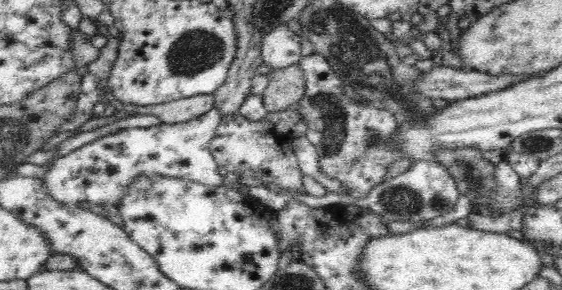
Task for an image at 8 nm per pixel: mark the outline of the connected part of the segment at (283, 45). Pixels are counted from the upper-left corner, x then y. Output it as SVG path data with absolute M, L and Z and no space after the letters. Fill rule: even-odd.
M287 24L275 27L262 37L262 63L272 70L299 64L301 56L300 32L293 32Z

